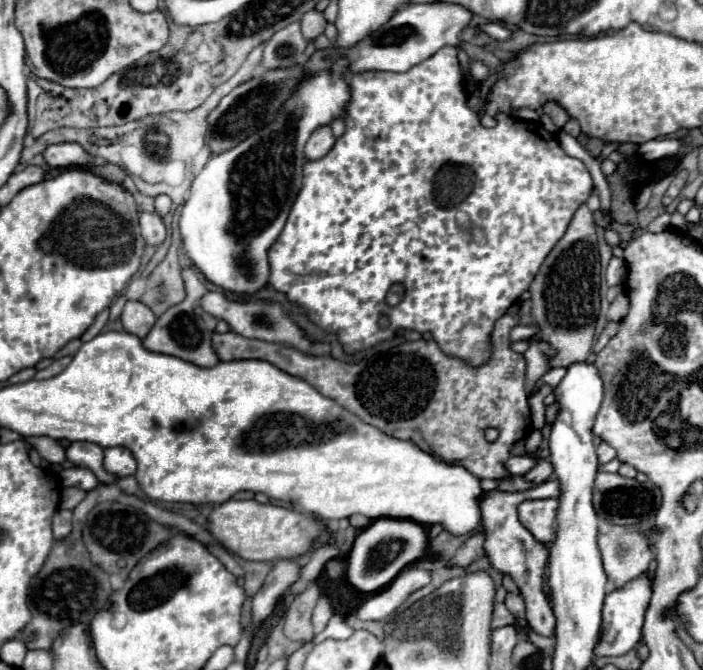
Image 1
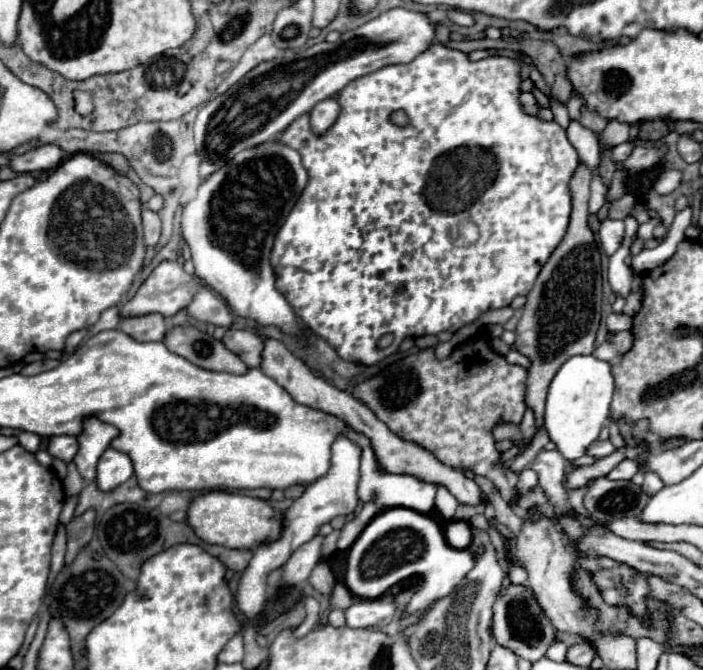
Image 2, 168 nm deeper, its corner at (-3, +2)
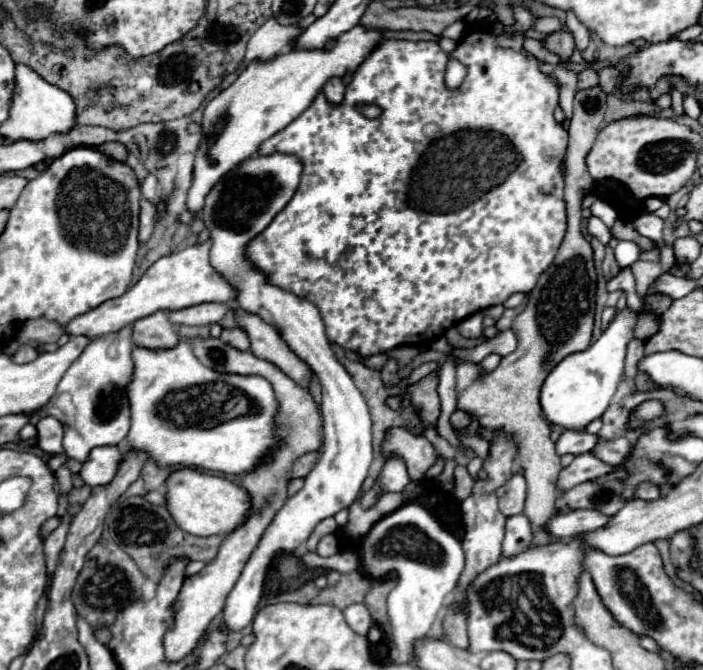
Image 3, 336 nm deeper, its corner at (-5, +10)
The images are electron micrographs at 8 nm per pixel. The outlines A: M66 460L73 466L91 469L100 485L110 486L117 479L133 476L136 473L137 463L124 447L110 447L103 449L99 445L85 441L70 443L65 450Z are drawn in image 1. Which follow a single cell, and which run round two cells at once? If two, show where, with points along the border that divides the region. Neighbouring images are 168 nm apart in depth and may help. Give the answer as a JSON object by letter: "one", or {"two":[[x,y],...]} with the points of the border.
{"A":{"two":[[103,449],[102,465],[117,478]]}}

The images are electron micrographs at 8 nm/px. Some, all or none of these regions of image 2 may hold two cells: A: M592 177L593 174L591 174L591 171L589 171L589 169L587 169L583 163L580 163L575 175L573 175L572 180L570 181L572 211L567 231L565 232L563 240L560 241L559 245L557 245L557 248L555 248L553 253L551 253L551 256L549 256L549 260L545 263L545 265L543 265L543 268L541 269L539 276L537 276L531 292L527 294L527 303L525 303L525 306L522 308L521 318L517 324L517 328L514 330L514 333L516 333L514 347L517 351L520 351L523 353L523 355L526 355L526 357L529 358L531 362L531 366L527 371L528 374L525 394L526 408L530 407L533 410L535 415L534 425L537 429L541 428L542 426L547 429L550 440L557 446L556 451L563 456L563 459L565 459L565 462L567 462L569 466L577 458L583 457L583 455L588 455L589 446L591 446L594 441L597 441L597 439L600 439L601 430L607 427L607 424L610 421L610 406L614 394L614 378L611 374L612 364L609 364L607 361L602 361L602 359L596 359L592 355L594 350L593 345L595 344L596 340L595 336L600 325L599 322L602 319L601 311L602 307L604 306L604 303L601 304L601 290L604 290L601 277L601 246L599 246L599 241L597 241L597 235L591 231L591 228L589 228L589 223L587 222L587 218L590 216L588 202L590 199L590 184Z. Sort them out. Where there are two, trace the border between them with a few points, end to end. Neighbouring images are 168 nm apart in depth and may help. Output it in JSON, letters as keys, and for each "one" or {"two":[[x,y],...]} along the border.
{"A":{"two":[[591,355],[571,356],[556,371],[548,384],[545,397],[544,425]]}}

